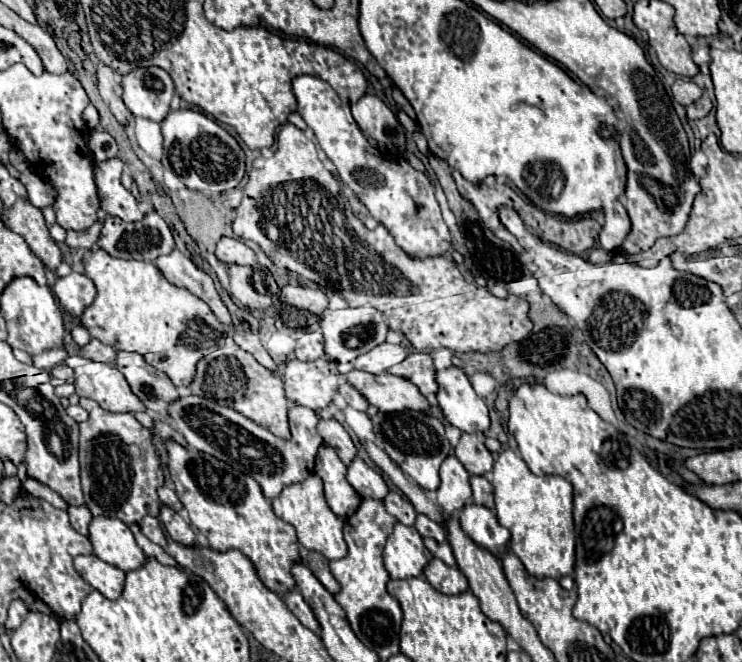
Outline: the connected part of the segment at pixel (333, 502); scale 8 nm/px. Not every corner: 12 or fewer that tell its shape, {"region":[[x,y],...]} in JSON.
{"region":[[332,446],[318,450],[314,470],[324,480],[332,512],[350,518],[362,498]]}

